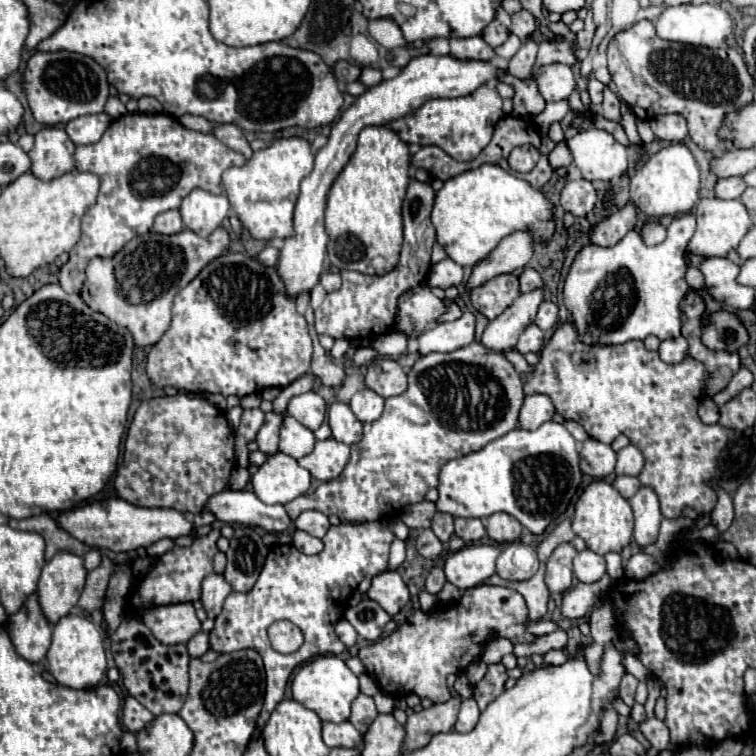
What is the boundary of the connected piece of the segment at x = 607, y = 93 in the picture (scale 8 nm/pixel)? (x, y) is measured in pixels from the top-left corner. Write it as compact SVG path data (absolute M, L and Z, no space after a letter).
M604 88L602 116L604 116L606 120L612 120L612 122L622 122L622 114L620 114L620 100L618 100L618 96L616 96L610 88Z

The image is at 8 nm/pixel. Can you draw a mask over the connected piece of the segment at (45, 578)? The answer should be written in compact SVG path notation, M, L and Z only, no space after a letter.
M58 552L58 556L44 564L38 584L38 602L50 624L68 616L78 604L86 574L82 558L70 552Z

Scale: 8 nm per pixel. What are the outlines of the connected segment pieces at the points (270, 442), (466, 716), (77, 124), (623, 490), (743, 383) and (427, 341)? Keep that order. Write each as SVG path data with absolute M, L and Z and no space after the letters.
M268 412L266 414L266 422L264 426L258 430L256 434L256 444L258 444L258 450L264 452L266 456L274 456L278 452L278 428L282 424L282 418L280 414L274 414L274 412Z
M474 698L462 700L462 706L460 706L460 712L458 712L458 720L456 720L454 730L456 732L470 732L476 726L478 718L480 718L480 712L478 712L476 700Z
M100 112L94 116L78 116L66 124L66 134L76 146L84 144L94 144L102 138L102 132L108 128L110 118Z
M618 476L618 478L614 480L614 488L616 488L626 500L630 500L630 498L636 494L636 490L640 488L640 480L638 480L636 476Z
M742 366L734 376L732 376L732 380L730 380L730 384L722 390L722 392L718 392L712 400L714 400L714 404L716 406L722 406L722 404L726 404L726 400L730 400L730 396L736 396L740 390L744 390L744 388L748 388L750 384L752 384L752 372L746 368L746 366Z
M464 312L454 322L434 324L428 330L424 330L418 336L418 352L420 356L426 356L430 352L448 354L472 342L474 342L474 316L470 312Z

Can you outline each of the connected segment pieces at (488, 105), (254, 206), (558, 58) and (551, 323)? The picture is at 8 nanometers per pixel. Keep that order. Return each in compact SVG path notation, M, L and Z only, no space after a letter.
M482 84L468 96L428 100L412 116L394 120L392 130L406 144L420 144L420 146L434 144L442 148L446 154L450 154L454 160L466 162L474 160L482 152L482 148L490 142L490 134L494 130L494 124L500 120L500 114L502 114L500 94L496 92L494 86Z
M282 138L276 140L272 146L254 152L254 156L240 168L228 168L222 176L224 188L230 200L230 206L236 210L242 226L250 232L252 238L256 240L272 240L276 236L288 238L294 234L292 226L292 214L294 206L298 200L298 190L300 190L300 180L312 172L314 166L314 154L310 150L310 144L304 138Z
M542 40L538 56L536 56L536 66L544 66L544 64L552 64L552 62L568 64L578 76L580 66L574 56L574 40L550 40L550 42Z
M544 300L538 308L538 316L534 320L534 324L540 328L540 330L550 330L554 328L558 322L558 306L554 302L548 302Z

